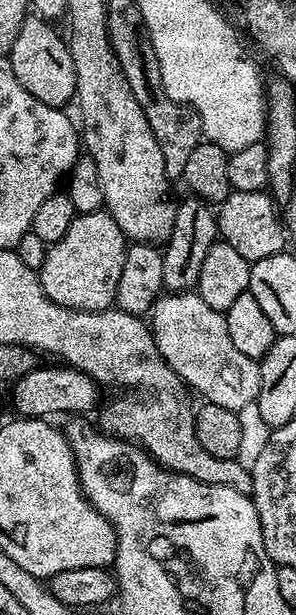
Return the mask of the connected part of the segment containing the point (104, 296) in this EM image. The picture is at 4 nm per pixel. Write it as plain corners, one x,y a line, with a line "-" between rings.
79,213
71,227
67,227
67,235
45,250
39,270
41,290
68,309
99,311
110,308
117,300
126,248
127,239
109,213

